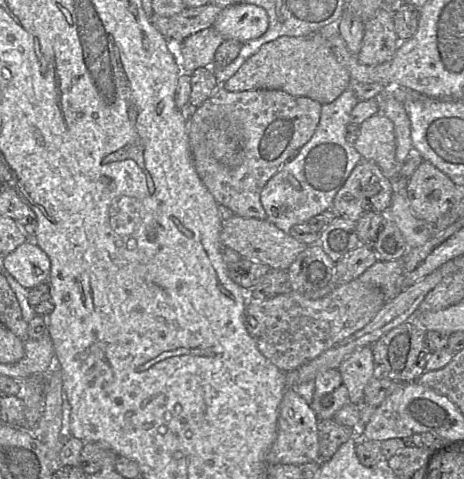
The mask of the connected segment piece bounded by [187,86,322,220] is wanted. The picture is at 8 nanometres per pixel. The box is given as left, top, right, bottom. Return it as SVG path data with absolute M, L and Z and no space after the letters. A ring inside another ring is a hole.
M219 86L216 89L216 91L201 105L199 105L195 109L189 109L189 111L187 112L187 134L194 167L202 183L212 194L216 202L218 204L226 206L227 208L232 210L235 215L239 215L240 217L266 220L267 215L260 201L261 192L266 183L269 181L269 179L278 172L282 165L290 158L292 158L298 152L298 150L310 140L319 123L321 107L322 105L315 100L302 96L294 96L281 90L260 89L242 92L229 92L225 90L223 87ZM228 127L236 127L239 132L240 139L242 141L243 161L239 166L234 168L230 168L220 164L217 160L213 158L212 154L210 153L207 147L207 134L212 129L228 130Z

